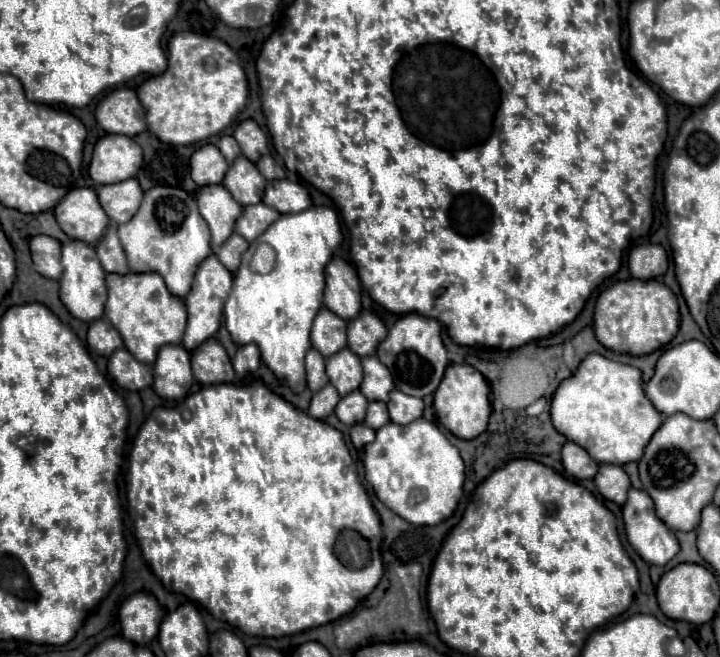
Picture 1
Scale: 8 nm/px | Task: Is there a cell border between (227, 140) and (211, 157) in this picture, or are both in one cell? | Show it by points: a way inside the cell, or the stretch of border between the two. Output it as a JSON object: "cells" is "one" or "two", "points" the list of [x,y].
{"cells":"two","points":[[215,142],[218,146],[218,149],[220,149],[220,151],[222,152],[222,155],[224,155],[225,160],[228,161],[229,164]]}

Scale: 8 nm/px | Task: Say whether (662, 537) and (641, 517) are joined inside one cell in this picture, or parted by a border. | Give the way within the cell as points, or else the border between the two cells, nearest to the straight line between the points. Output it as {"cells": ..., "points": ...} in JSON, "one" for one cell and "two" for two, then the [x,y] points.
{"cells":"one","points":[[662,534]]}

